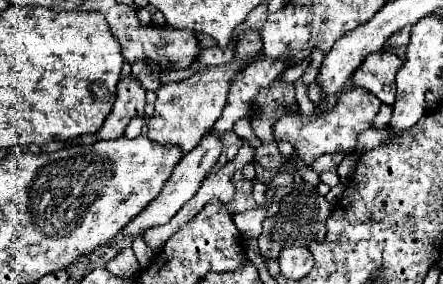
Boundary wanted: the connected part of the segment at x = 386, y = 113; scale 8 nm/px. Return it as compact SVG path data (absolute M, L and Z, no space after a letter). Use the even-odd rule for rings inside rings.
M382 105L380 111L378 111L378 115L376 115L376 119L372 121L372 127L374 127L374 129L382 129L382 127L386 127L386 125L390 123L390 113L392 113L392 107Z

